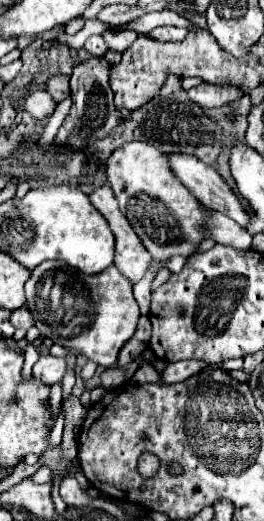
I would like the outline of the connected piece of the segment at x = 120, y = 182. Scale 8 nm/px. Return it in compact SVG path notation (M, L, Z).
M131 142L111 154L105 164L105 172L119 200L121 212L155 260L163 262L175 254L189 258L199 252L201 242L207 238L203 234L207 220L203 216L201 202L173 174L167 154L159 152L151 144Z

